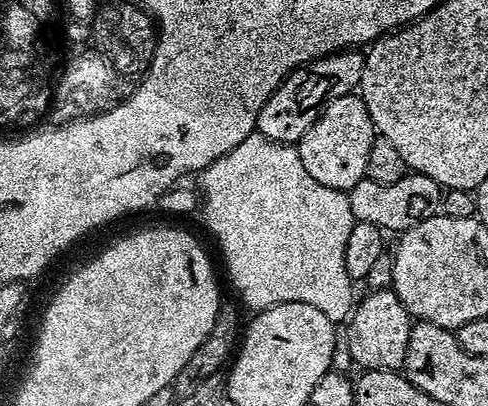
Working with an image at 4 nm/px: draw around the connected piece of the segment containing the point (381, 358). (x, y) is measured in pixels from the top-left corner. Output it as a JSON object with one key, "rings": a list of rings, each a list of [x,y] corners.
{"rings":[[[392,289],[369,291],[366,299],[356,304],[348,320],[349,355],[366,371],[395,371],[404,368],[407,337],[413,323],[411,316]]]}

